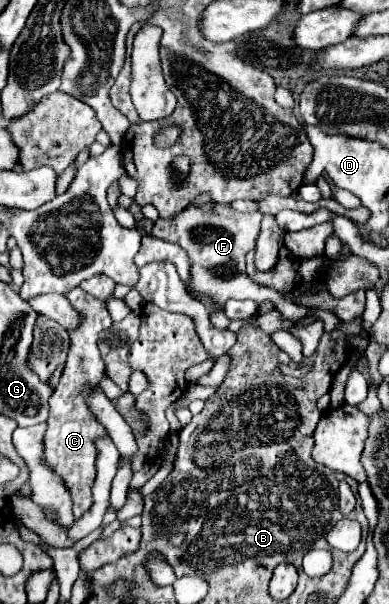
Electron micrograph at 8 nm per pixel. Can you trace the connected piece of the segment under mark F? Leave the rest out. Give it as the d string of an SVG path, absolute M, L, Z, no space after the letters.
M202 203L202 205L188 205L184 211L176 213L170 219L158 219L154 223L152 235L170 243L180 245L190 259L190 291L198 295L206 295L216 307L224 307L228 299L252 299L252 301L272 301L276 309L290 319L292 323L304 323L312 319L324 321L326 329L332 331L336 327L336 317L324 309L300 307L288 299L284 299L276 289L264 287L254 283L246 275L246 253L254 249L256 235L260 231L260 213L240 213L230 205L220 203Z

